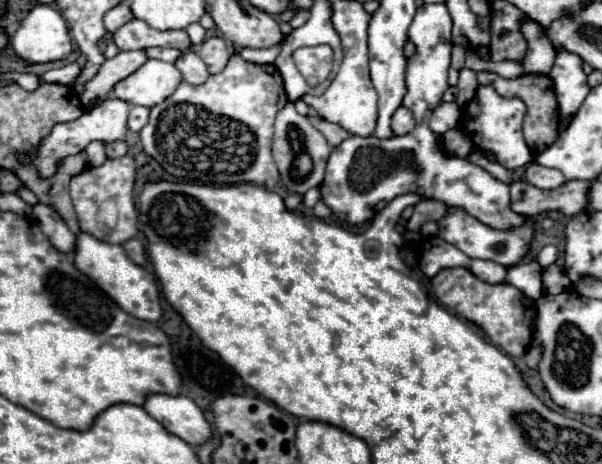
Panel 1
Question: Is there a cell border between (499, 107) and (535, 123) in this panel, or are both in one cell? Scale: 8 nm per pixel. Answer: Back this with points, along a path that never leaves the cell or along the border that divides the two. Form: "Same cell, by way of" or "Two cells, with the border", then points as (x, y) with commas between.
Two cells, with the border (492, 82), (500, 96), (516, 100), (522, 99), (522, 102), (526, 105), (527, 115), (523, 121), (523, 137), (528, 148), (535, 155)

